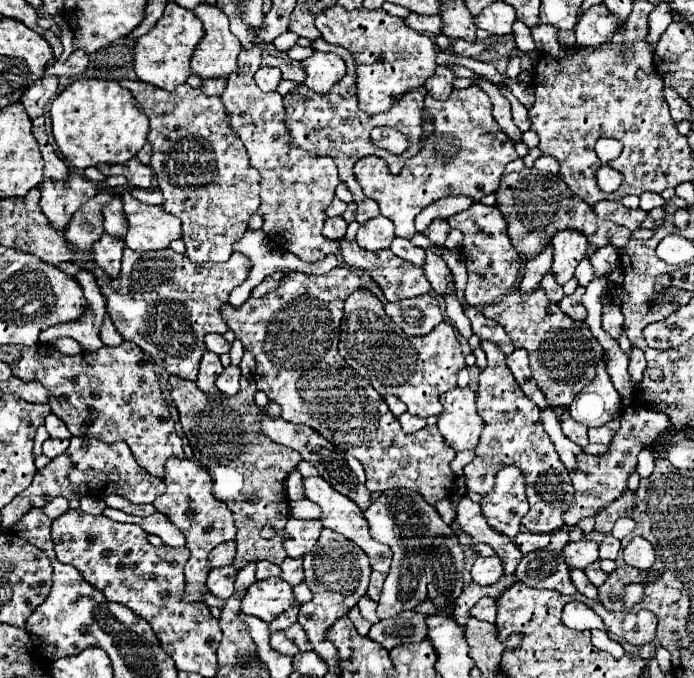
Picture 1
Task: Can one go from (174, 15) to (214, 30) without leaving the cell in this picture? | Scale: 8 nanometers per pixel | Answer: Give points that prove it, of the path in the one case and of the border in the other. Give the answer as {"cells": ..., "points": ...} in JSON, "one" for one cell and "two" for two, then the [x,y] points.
{"cells":"two","points":[[192,74],[191,59],[195,54],[197,45],[205,36],[205,28],[202,21],[193,13],[193,10]]}

